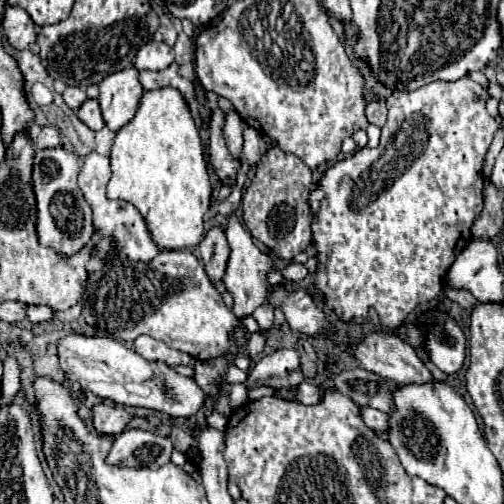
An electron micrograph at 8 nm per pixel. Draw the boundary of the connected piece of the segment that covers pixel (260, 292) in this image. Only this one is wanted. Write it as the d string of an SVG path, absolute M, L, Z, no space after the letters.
M230 213L226 219L228 219L228 223L226 223L224 231L226 231L228 245L230 245L230 259L228 259L228 267L226 267L226 275L224 275L224 285L226 285L226 291L234 297L232 311L234 311L236 319L242 321L246 315L252 315L264 303L264 299L268 295L266 273L272 269L272 259L266 253L258 251L258 247L252 243L252 235L238 221L236 213Z

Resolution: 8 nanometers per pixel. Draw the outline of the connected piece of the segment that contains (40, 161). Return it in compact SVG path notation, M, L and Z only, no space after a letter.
M64 147L36 151L32 187L36 195L36 207L38 207L38 221L36 221L38 239L42 245L50 245L64 255L78 253L84 245L88 245L94 233L92 209L86 203L76 183L78 171L80 171L80 159L74 153L66 151Z

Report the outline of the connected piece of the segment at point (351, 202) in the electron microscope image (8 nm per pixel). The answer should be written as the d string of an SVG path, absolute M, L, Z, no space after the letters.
M462 77L462 79L454 81L454 83L434 81L430 85L424 85L424 87L416 89L416 91L410 91L410 93L394 91L386 99L388 109L394 109L394 111L388 111L388 121L382 127L380 145L376 149L366 149L364 147L362 151L356 151L352 157L338 161L334 167L330 167L326 171L322 181L310 193L310 207L312 207L312 217L314 217L312 219L312 233L314 233L314 243L318 245L318 255L320 255L320 265L318 265L318 271L316 271L316 287L318 287L318 291L322 291L326 305L332 307L338 313L340 319L362 323L368 309L374 307L382 326L395 329L402 325L402 321L406 319L406 315L412 309L428 305L430 301L438 299L438 295L442 293L444 275L448 273L448 269L454 263L454 259L458 257L458 253L472 239L470 227L472 227L474 219L480 215L484 205L482 163L484 163L484 155L486 155L486 151L488 151L488 147L492 143L492 137L500 127L498 121L492 119L486 113L486 99L488 99L488 91L484 87L480 87L478 83L474 83L470 77Z

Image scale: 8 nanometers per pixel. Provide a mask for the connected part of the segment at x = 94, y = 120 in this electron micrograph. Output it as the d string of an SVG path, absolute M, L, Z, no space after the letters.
M86 99L82 103L82 107L76 111L78 119L82 123L86 123L92 131L100 131L104 127L104 121L102 121L102 115L100 115L100 109L98 109L98 101L96 99Z

